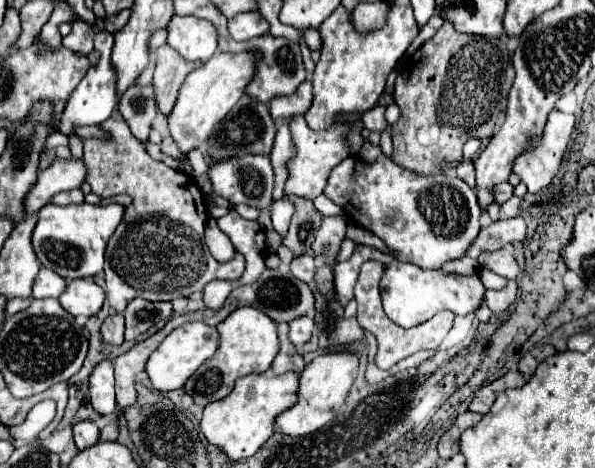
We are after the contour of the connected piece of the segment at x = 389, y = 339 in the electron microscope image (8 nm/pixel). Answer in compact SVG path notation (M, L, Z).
M369 261L369 263L363 263L361 267L361 273L359 273L359 279L357 279L357 285L355 285L355 299L359 303L359 311L357 311L357 319L361 323L363 329L371 331L375 337L377 337L377 343L379 343L379 353L375 357L375 363L381 367L381 369L389 369L393 367L397 361L417 353L417 351L423 351L423 349L437 349L439 343L443 341L443 337L449 333L451 325L453 325L453 313L451 311L441 311L437 313L435 317L431 317L429 321L413 327L413 329L403 329L399 327L397 323L393 323L385 311L381 309L381 303L379 303L379 275L381 275L381 263L377 261Z

